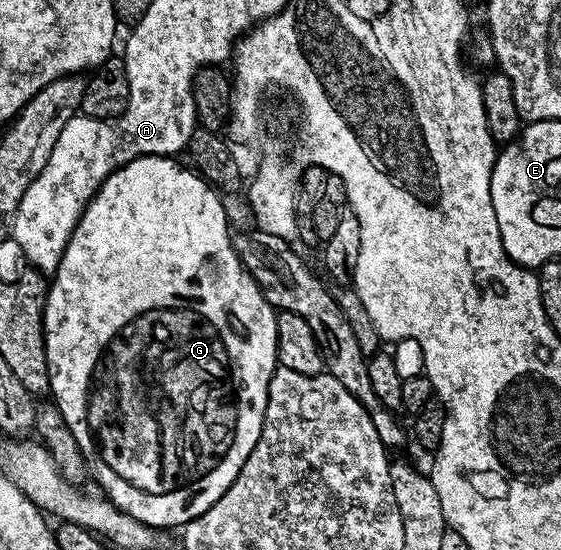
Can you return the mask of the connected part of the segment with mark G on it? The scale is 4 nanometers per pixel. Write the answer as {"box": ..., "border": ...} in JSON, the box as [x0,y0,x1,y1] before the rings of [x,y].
{"box":[45,156,279,530],"border":[[[136,156],[134,160],[127,162],[123,167],[116,168],[101,183],[99,190],[89,199],[89,204],[82,210],[81,217],[77,220],[75,230],[61,255],[59,266],[56,272],[52,273],[51,283],[48,285],[45,297],[45,353],[47,354],[47,366],[49,367],[51,400],[63,414],[67,426],[71,426],[71,434],[75,434],[75,442],[79,442],[79,450],[83,454],[83,458],[85,460],[95,458],[95,450],[101,448],[101,442],[103,442],[103,428],[107,426],[107,432],[109,432],[115,426],[117,420],[131,420],[131,422],[135,420],[135,428],[139,428],[141,422],[145,422],[143,418],[147,418],[147,422],[151,420],[151,426],[155,424],[155,428],[161,434],[161,448],[159,448],[159,454],[161,454],[161,530],[171,530],[176,524],[184,526],[191,523],[195,518],[199,518],[211,506],[215,506],[215,502],[219,502],[219,498],[223,498],[223,494],[231,486],[231,482],[235,482],[243,462],[247,462],[251,450],[255,450],[255,446],[261,437],[261,427],[263,426],[263,418],[267,410],[267,398],[269,397],[269,382],[273,377],[273,371],[279,367],[277,362],[277,312],[265,300],[256,278],[249,273],[249,269],[246,268],[239,257],[234,238],[232,240],[229,237],[231,225],[228,218],[225,217],[225,206],[222,197],[220,195],[216,196],[218,193],[215,191],[214,185],[210,184],[208,180],[203,179],[196,171],[190,170],[184,163],[182,163],[183,165],[176,164],[175,161],[176,159],[168,156]]]}

